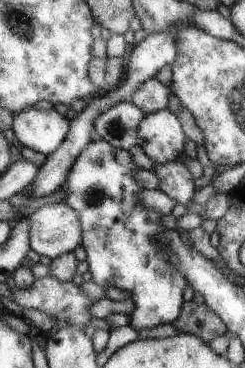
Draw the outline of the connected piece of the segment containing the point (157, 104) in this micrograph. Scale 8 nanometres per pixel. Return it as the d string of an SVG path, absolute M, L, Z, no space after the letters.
M148 78L133 92L131 102L144 113L153 114L158 110L167 110L171 91L157 78Z

